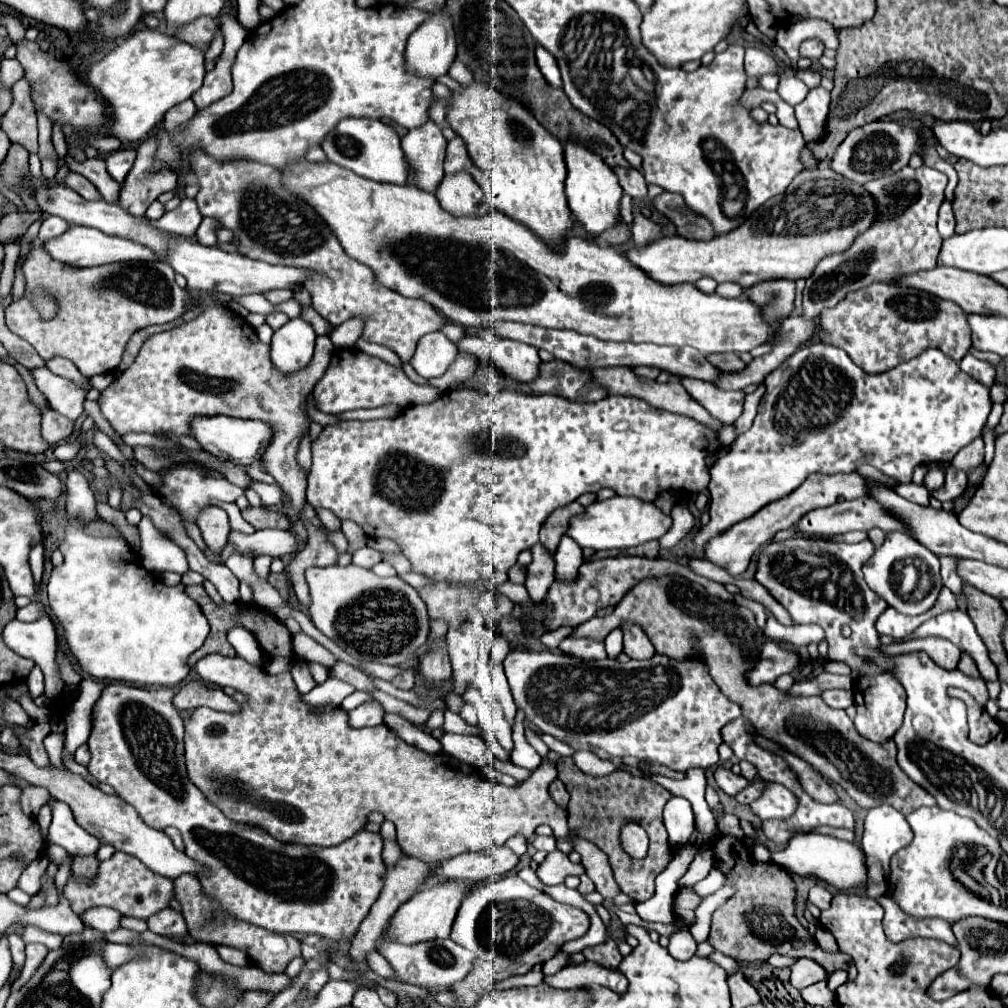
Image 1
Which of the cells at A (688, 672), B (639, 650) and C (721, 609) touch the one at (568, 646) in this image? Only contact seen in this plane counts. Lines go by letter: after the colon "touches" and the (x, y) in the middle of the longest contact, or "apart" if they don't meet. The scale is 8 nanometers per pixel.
A: touches (579, 658)
B: apart
C: touches (585, 637)

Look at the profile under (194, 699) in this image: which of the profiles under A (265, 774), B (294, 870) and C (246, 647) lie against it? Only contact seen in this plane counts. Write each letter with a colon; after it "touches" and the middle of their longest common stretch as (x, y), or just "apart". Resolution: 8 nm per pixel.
A: touches (218, 710)
B: touches (173, 703)
C: apart

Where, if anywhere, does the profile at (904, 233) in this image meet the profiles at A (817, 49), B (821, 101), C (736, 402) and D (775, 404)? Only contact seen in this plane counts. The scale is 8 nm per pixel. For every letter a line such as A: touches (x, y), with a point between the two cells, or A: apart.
A: apart
B: apart
C: touches (726, 389)
D: touches (781, 363)

